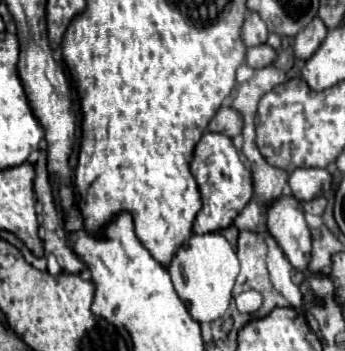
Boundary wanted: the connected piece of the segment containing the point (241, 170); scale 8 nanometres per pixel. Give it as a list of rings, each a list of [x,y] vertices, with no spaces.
[[[215,132],[203,134],[199,144],[195,146],[191,174],[199,184],[199,192],[203,188],[203,210],[199,210],[195,218],[195,234],[207,234],[227,228],[253,196],[251,170],[243,154],[233,146],[231,138],[225,134],[215,134]]]

